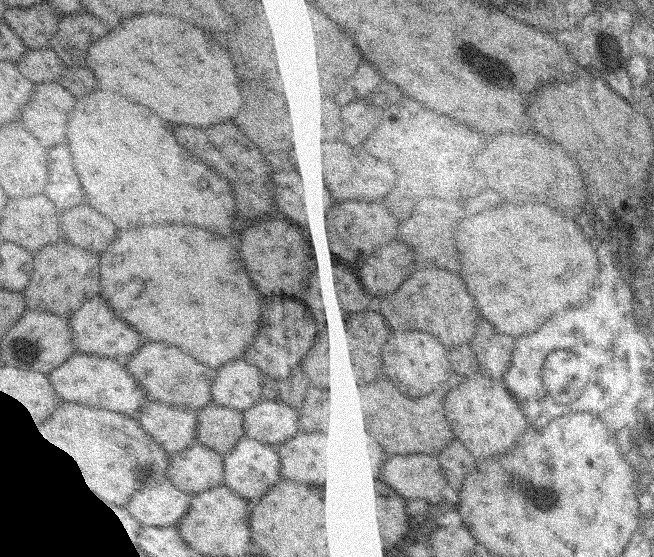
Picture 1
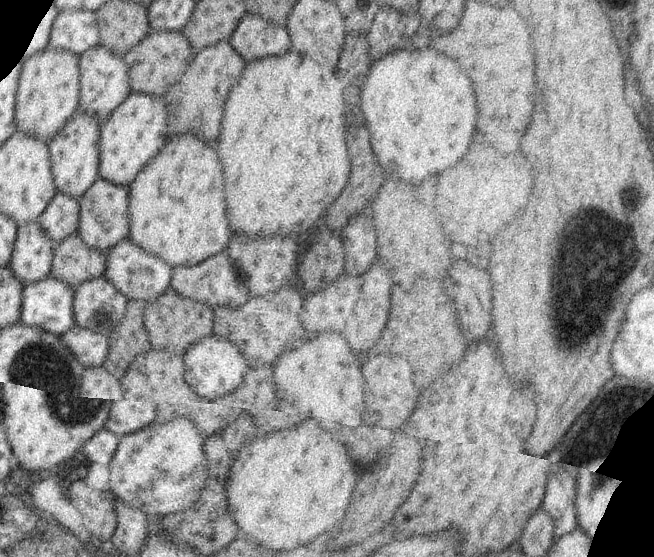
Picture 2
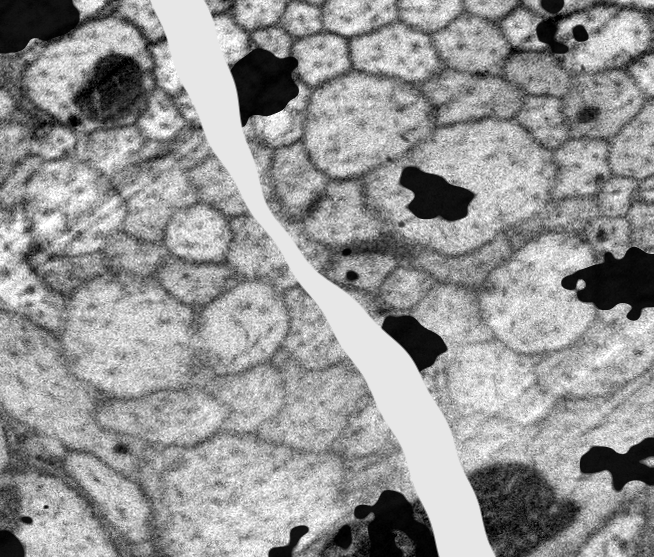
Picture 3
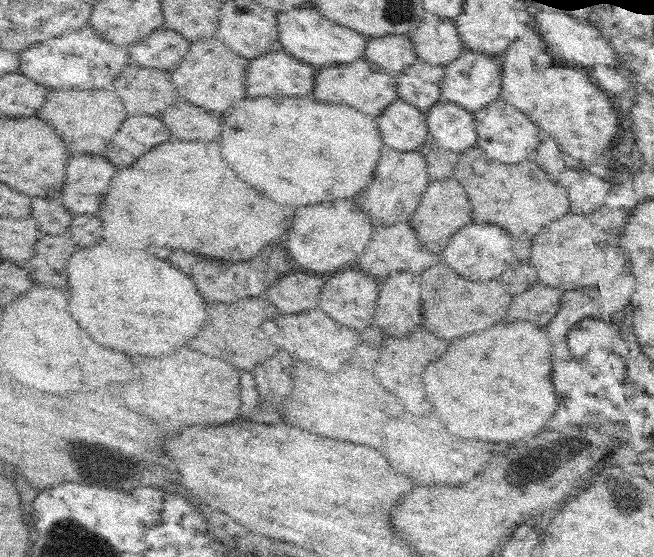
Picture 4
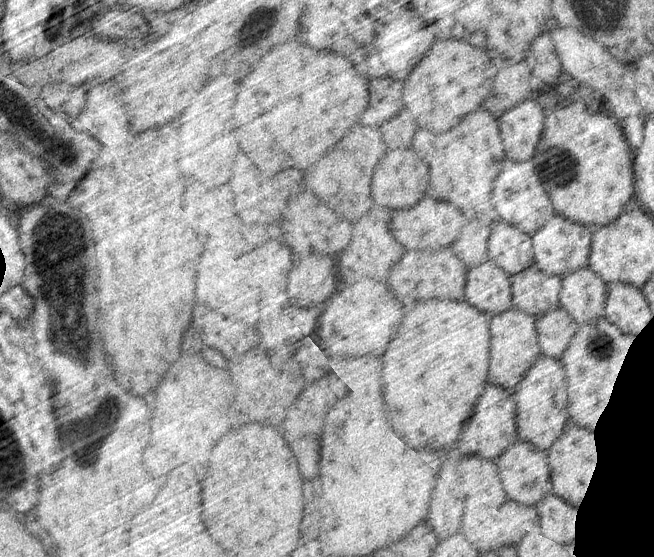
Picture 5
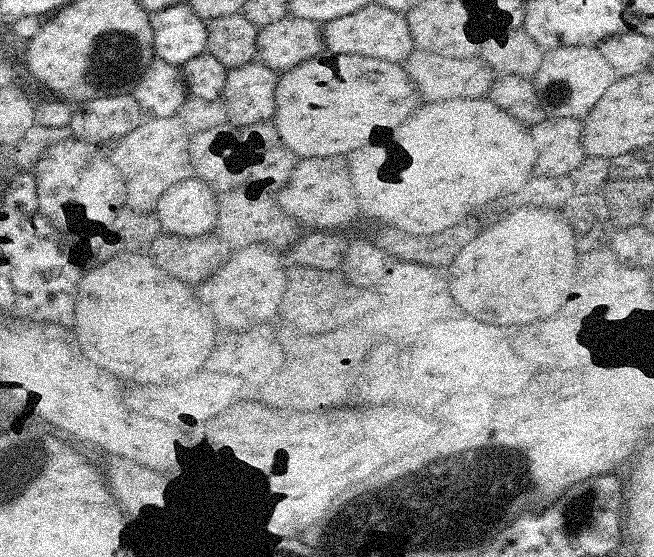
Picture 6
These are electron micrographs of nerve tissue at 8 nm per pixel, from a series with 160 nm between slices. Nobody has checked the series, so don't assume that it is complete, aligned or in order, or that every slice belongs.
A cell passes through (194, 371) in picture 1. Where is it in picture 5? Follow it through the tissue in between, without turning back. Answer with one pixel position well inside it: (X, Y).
(513, 346)

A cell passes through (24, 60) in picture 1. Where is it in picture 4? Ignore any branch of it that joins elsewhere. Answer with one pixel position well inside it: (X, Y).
(48, 213)

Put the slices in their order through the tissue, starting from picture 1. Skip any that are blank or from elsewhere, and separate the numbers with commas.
1, 4, 5, 6, 3, 2

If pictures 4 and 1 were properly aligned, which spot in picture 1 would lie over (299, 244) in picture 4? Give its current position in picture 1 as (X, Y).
(269, 234)

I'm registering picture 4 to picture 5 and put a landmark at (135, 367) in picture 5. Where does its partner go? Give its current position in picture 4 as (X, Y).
(215, 462)

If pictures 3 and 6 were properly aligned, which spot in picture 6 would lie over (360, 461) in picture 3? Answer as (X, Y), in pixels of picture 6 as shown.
(364, 425)

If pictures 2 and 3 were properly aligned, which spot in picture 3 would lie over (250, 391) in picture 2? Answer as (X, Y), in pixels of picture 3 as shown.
(190, 278)

